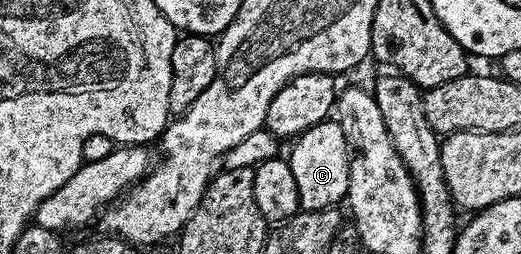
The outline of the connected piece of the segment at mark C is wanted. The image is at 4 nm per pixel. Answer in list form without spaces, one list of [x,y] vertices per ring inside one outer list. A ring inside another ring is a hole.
[[[329,118],[318,122],[310,130],[295,137],[292,156],[287,157],[290,170],[294,170],[294,183],[298,185],[298,198],[303,211],[337,207],[348,195],[348,143],[342,134],[340,121]]]

